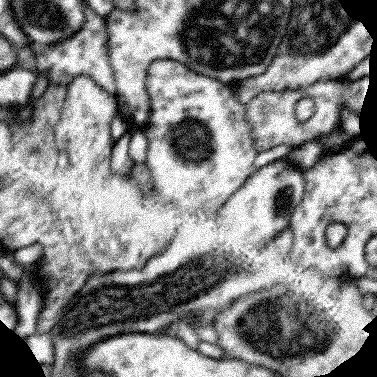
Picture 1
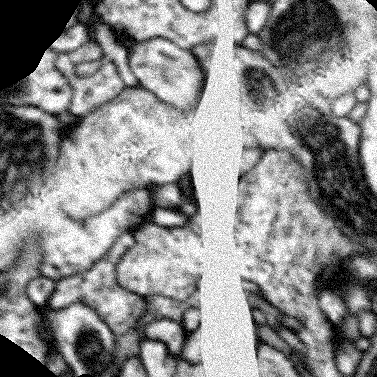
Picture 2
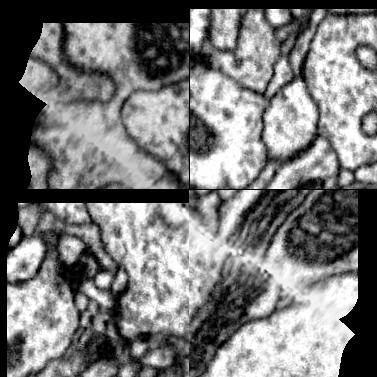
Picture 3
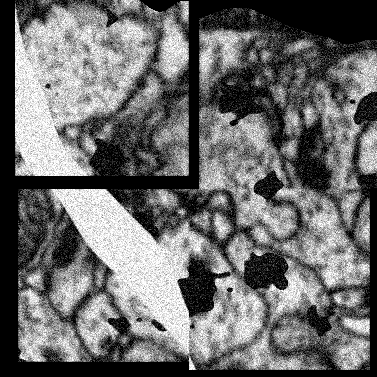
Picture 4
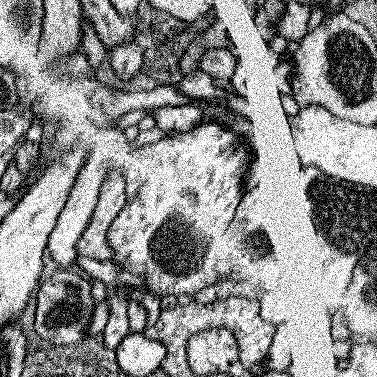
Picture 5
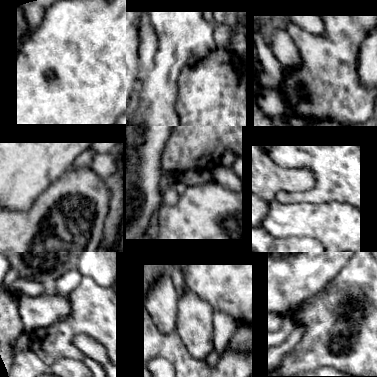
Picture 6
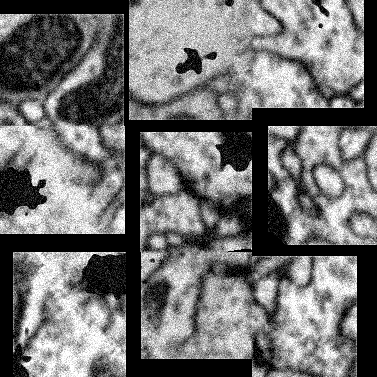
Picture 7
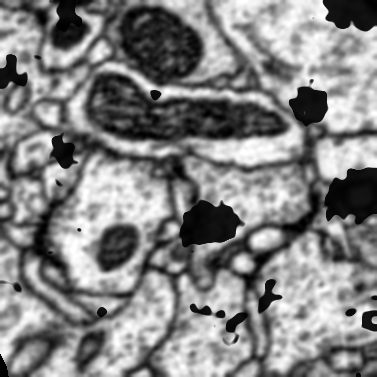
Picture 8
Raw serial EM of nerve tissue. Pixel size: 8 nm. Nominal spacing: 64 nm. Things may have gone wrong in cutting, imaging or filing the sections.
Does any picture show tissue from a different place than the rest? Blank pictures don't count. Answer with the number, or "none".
5

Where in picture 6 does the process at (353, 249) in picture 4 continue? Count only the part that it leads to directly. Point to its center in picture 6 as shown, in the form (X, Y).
(347, 175)

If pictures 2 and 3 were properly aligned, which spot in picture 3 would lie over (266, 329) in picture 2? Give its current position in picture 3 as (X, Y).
(88, 299)

